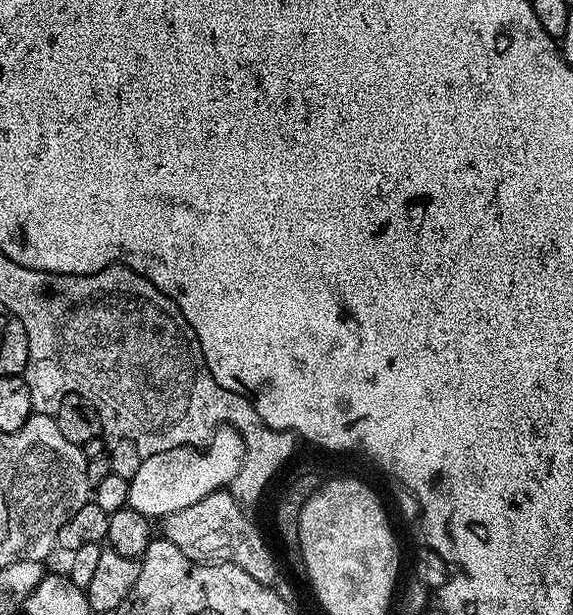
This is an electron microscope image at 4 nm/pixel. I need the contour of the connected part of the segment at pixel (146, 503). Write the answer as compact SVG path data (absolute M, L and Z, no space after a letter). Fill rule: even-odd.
M223 425L203 448L179 446L144 458L138 473L128 481L127 509L142 512L142 516L150 520L162 520L170 512L198 504L198 500L210 496L215 490L231 487L246 460L244 446L246 440L239 432L233 426Z

